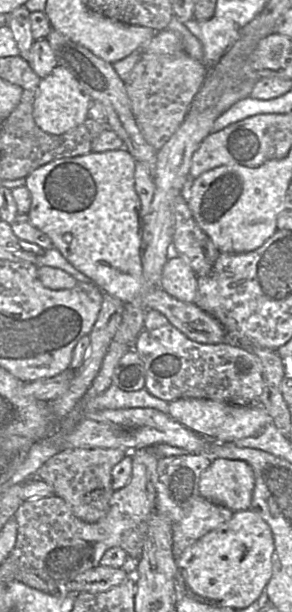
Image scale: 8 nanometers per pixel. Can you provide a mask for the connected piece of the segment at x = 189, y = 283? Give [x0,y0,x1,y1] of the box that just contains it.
[159,254,198,303]

